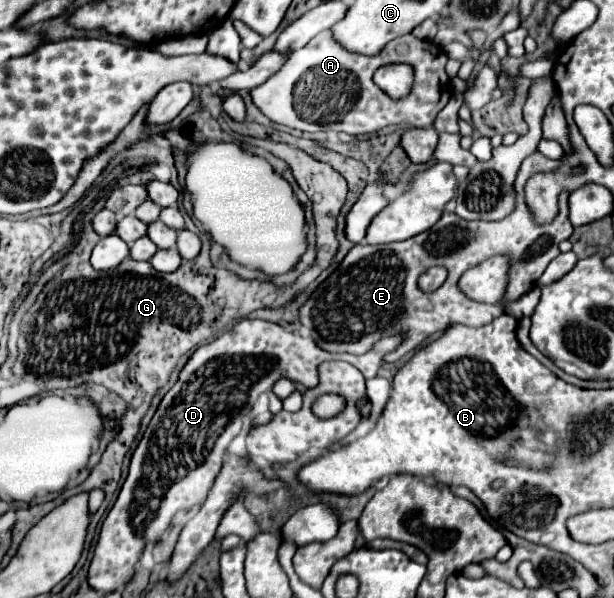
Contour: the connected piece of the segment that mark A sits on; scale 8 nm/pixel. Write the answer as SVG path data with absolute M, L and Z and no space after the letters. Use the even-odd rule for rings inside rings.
M324 30L304 48L296 50L278 74L268 78L262 86L252 88L252 100L272 122L306 132L328 128L360 136L390 124L428 128L452 98L452 84L444 66L444 50L430 40L416 38L414 34L394 38L378 54L364 56L346 50L330 30ZM386 64L412 66L414 84L408 96L394 100L374 84L374 72Z

